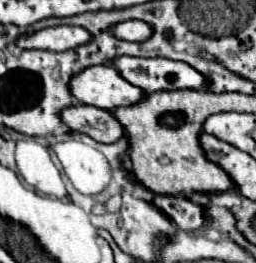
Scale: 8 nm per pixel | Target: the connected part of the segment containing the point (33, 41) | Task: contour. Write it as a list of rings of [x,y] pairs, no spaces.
[[[57,26],[57,28],[39,30],[33,36],[21,36],[21,40],[17,40],[17,46],[65,52],[65,50],[73,50],[77,46],[89,44],[91,40],[93,40],[93,34],[81,26]]]

